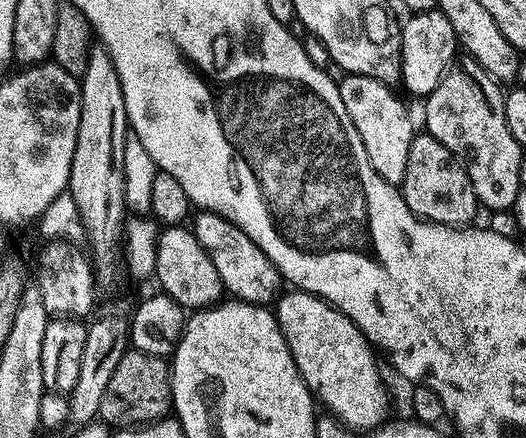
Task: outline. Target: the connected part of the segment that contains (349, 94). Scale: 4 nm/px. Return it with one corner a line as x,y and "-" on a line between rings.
344,73
342,77
337,82
339,95
345,104
345,112
349,112
349,120
353,120
353,128
357,128
357,136
361,136
361,144
365,144
369,164
373,164
375,171
386,182
402,183
405,160
413,137
406,108
392,89
373,76

